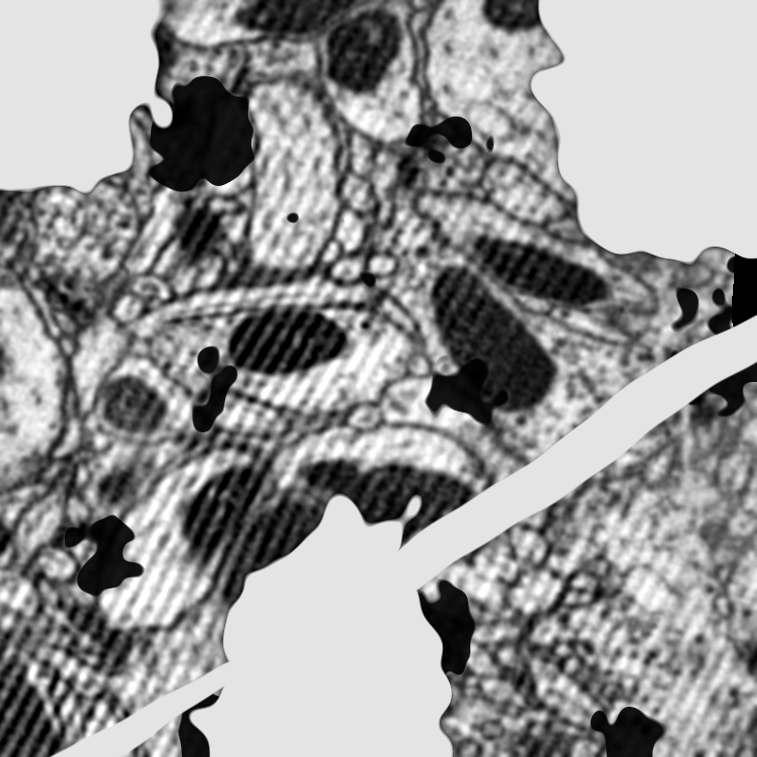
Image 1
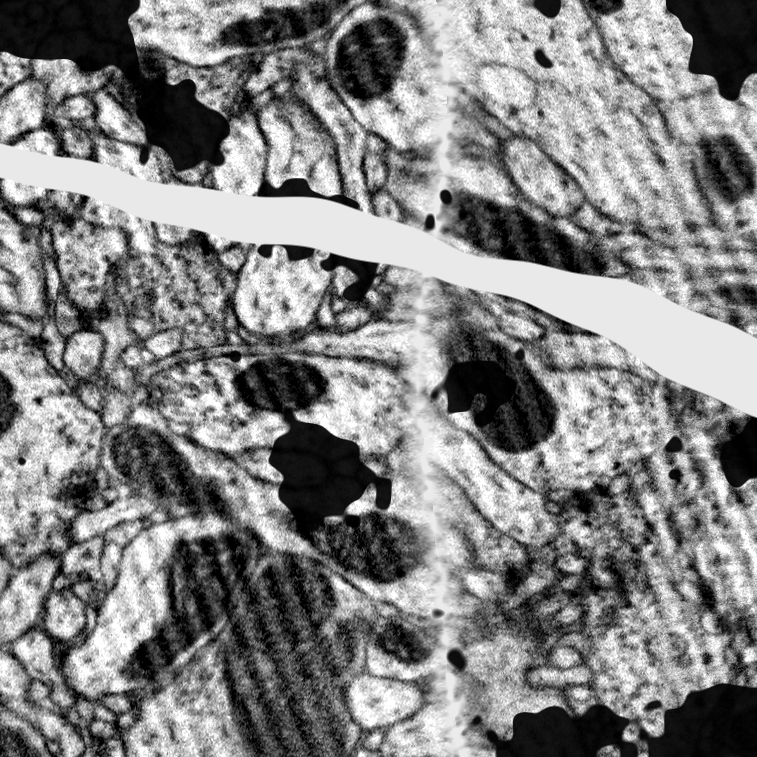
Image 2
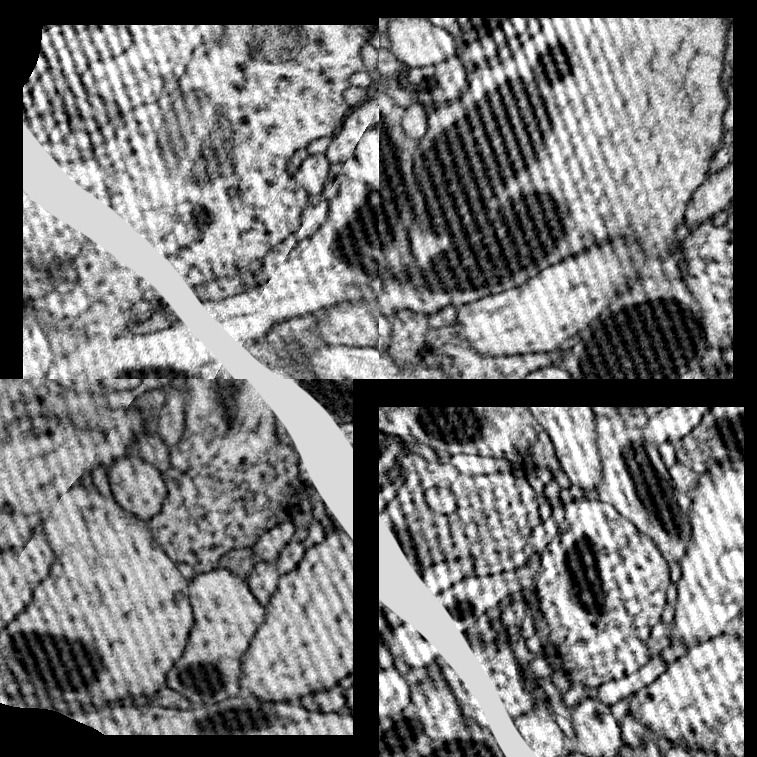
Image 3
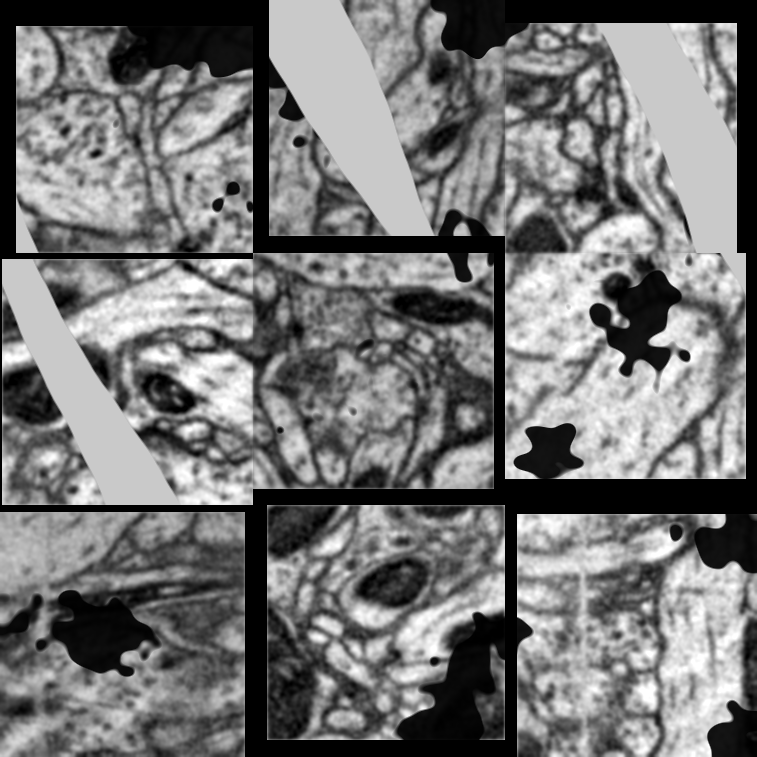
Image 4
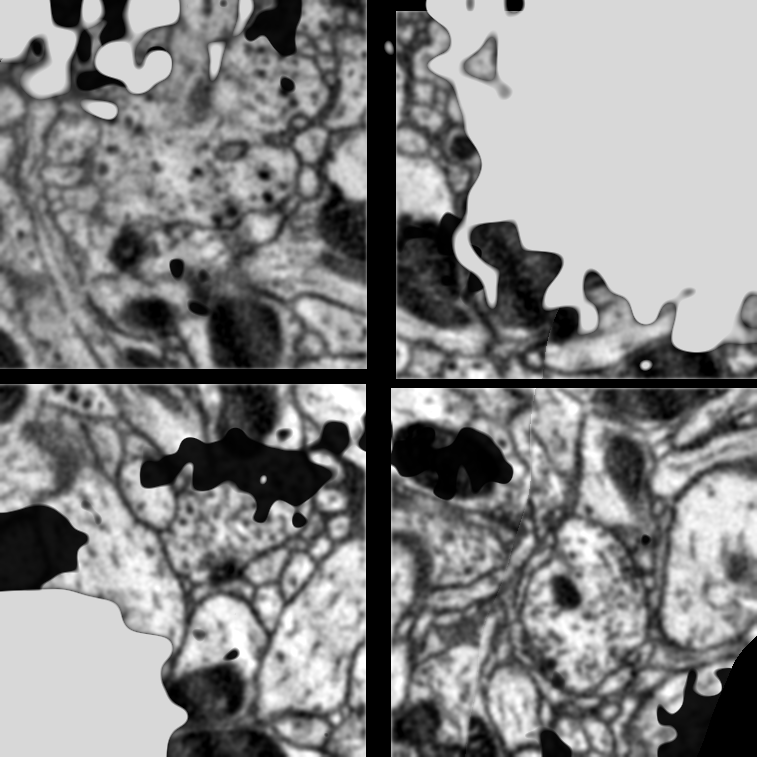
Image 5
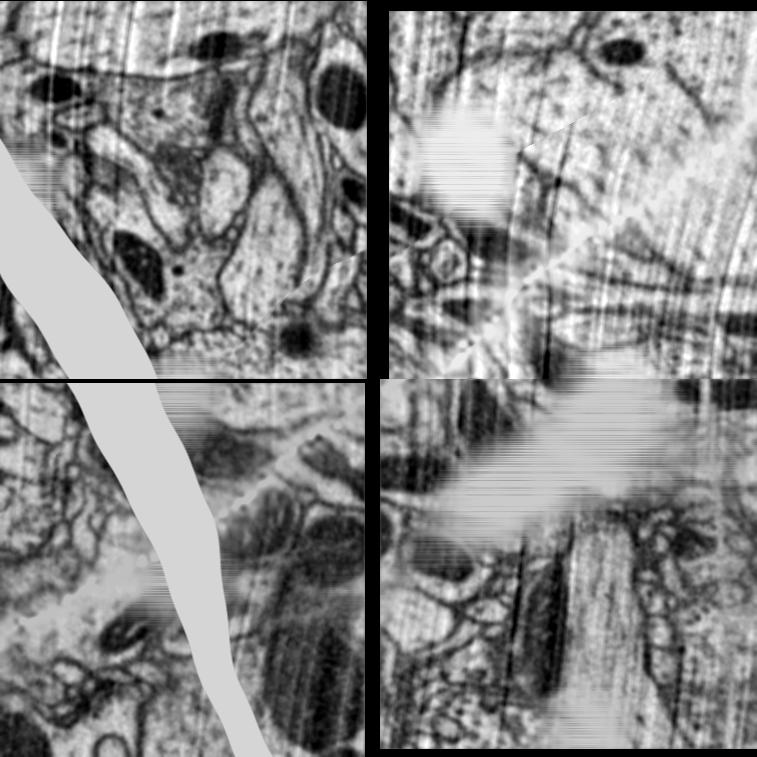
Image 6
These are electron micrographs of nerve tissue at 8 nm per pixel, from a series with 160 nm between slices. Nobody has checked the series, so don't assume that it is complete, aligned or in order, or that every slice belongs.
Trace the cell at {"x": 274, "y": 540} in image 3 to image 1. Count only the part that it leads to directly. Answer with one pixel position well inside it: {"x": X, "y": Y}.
{"x": 388, "y": 163}

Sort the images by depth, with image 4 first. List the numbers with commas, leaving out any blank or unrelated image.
4, 6, 2, 1, 5, 3

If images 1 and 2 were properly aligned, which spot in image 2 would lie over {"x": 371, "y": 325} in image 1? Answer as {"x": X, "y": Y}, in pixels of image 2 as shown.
{"x": 376, "y": 369}

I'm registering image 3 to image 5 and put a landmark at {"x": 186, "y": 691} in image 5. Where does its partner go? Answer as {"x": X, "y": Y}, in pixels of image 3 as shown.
{"x": 199, "y": 667}

